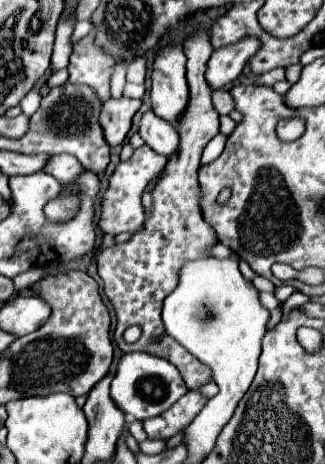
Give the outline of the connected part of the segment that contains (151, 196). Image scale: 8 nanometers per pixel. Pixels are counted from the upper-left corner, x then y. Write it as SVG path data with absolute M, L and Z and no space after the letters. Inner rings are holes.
M200 31L196 37L186 39L184 55L186 55L186 77L190 85L190 107L186 107L186 115L178 125L182 147L178 155L168 161L162 175L154 183L150 183L142 195L142 203L146 209L144 229L134 233L130 241L104 249L98 255L98 275L104 281L104 293L114 305L116 319L118 319L118 325L114 331L114 339L118 347L124 353L142 351L142 353L168 359L178 367L178 371L182 373L190 389L196 389L202 383L210 381L210 369L198 359L194 359L176 339L172 339L170 335L164 335L160 309L162 309L164 297L170 291L174 291L178 283L178 267L182 267L182 263L186 261L206 257L206 247L216 243L216 235L212 227L200 215L200 207L198 207L200 191L196 181L200 155L206 143L214 139L216 133L220 133L220 115L212 105L212 89L204 77L206 61L210 59L210 53L212 53L212 45L208 41L206 31ZM130 325L142 327L144 341L142 337L136 343L124 341L122 335ZM154 337L162 337L162 339L154 343ZM166 345L168 345L168 355L166 355Z

